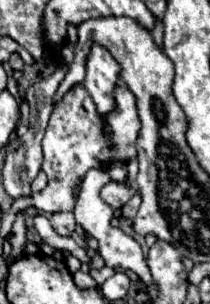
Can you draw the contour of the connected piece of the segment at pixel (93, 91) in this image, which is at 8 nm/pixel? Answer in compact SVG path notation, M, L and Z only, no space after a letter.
M92 43L90 53L86 57L84 87L92 95L100 115L106 115L108 111L112 111L114 87L118 79L120 79L120 65L100 43Z

